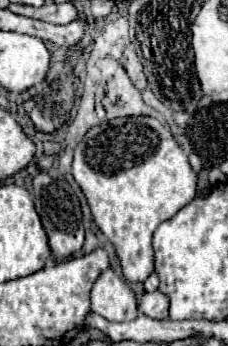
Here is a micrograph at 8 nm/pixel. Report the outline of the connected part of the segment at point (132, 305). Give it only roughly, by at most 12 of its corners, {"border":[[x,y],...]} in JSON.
{"border":[[106,269],[92,287],[92,311],[108,321],[138,317],[138,299]]}

